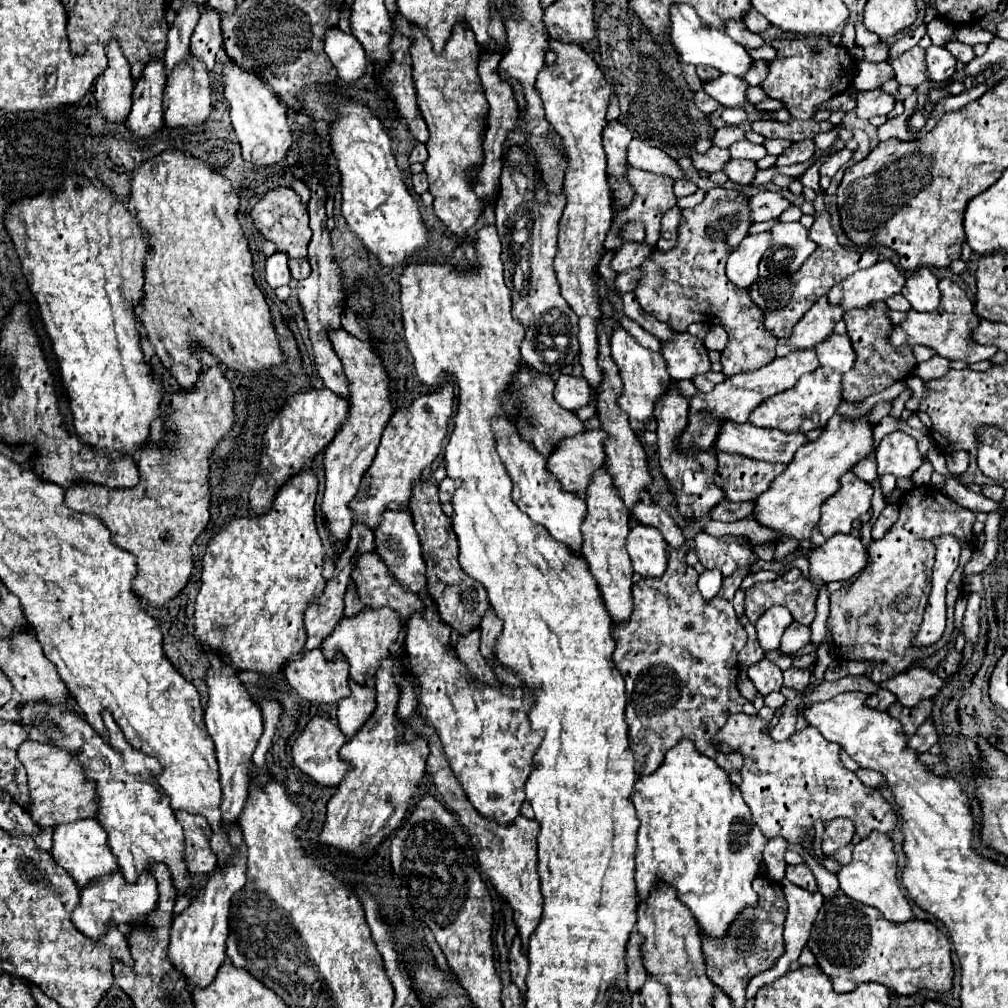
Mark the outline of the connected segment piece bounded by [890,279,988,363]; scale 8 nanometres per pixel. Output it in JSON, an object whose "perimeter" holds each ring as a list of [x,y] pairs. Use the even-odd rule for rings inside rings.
{"perimeter":[[[950,279],[940,281],[940,293],[942,293],[942,303],[940,309],[930,311],[930,313],[918,313],[918,311],[908,311],[908,319],[900,325],[894,327],[894,333],[890,333],[890,343],[894,347],[900,345],[926,345],[934,349],[938,355],[950,359],[950,361],[966,361],[966,363],[976,363],[982,359],[988,359],[988,347],[978,345],[972,339],[972,331],[980,325],[980,317],[974,311],[972,301],[966,297],[966,293]]]}

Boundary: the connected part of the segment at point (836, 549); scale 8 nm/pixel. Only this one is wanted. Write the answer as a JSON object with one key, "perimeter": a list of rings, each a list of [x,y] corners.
{"perimeter":[[[836,533],[824,545],[814,549],[814,553],[810,555],[808,561],[810,561],[812,577],[820,577],[824,583],[844,581],[844,579],[850,579],[850,577],[862,573],[868,567],[868,549],[864,547],[864,543],[858,537],[848,535],[848,533]]]}

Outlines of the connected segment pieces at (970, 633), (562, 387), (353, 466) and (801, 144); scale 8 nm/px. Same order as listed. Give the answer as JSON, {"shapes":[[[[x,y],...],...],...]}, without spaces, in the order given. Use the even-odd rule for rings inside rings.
{"shapes":[[[[972,593],[964,619],[962,619],[964,639],[970,641],[974,647],[978,645],[978,633],[980,633],[980,601],[982,601],[982,597],[978,593]]],[[[560,375],[554,389],[554,399],[560,407],[574,411],[590,403],[590,385],[584,377],[574,375]]],[[[328,329],[328,337],[334,345],[336,355],[340,357],[346,377],[350,381],[350,415],[346,423],[342,425],[340,433],[334,437],[334,441],[324,451],[324,473],[326,473],[326,491],[322,499],[322,511],[324,519],[334,533],[334,537],[344,543],[348,539],[350,527],[352,527],[352,513],[348,513],[348,501],[358,493],[360,479],[368,465],[372,463],[372,457],[376,455],[382,431],[386,423],[390,421],[394,407],[390,401],[390,385],[388,377],[384,373],[384,367],[378,359],[378,355],[372,351],[368,341],[360,341],[348,331],[340,329]]],[[[802,139],[798,143],[792,143],[780,157],[778,165],[796,165],[796,163],[806,163],[814,155],[814,141],[812,139]]]]}

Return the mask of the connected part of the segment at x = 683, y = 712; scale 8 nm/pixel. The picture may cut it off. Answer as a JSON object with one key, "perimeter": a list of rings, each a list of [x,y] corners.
{"perimeter":[[[670,549],[668,569],[664,577],[648,577],[636,583],[632,587],[632,617],[624,621],[624,625],[612,625],[612,637],[616,641],[612,659],[626,681],[626,723],[630,731],[630,749],[634,751],[636,771],[640,775],[654,773],[660,767],[664,753],[682,737],[694,741],[700,753],[716,755],[712,739],[724,727],[724,721],[728,721],[730,715],[742,713],[742,707],[746,703],[736,687],[738,653],[746,645],[746,629],[732,607],[732,597],[748,571],[738,569],[734,575],[726,577],[720,593],[714,599],[706,601],[696,587],[698,573],[694,571],[694,567],[688,567],[684,563],[686,551],[688,549],[684,549],[684,553],[676,553],[676,549]]]}

